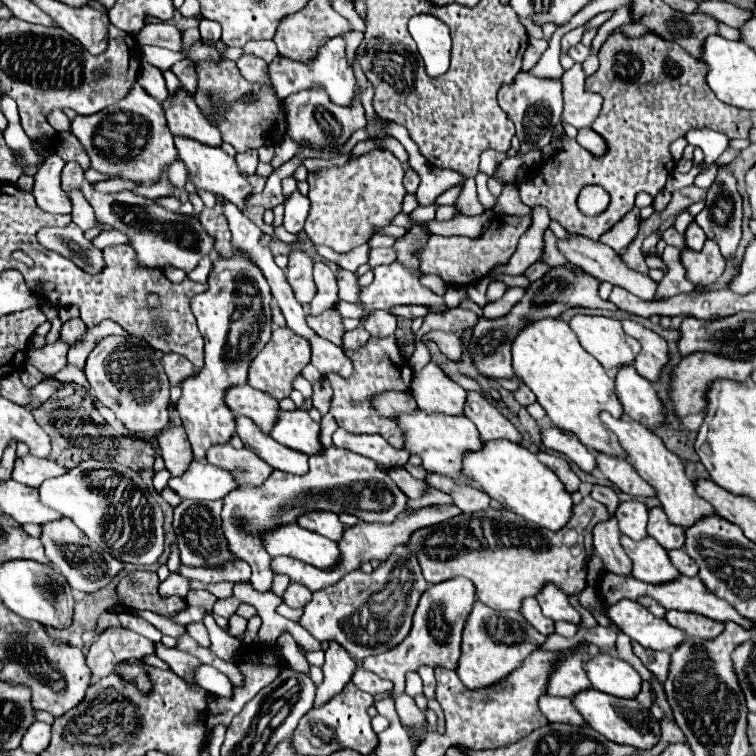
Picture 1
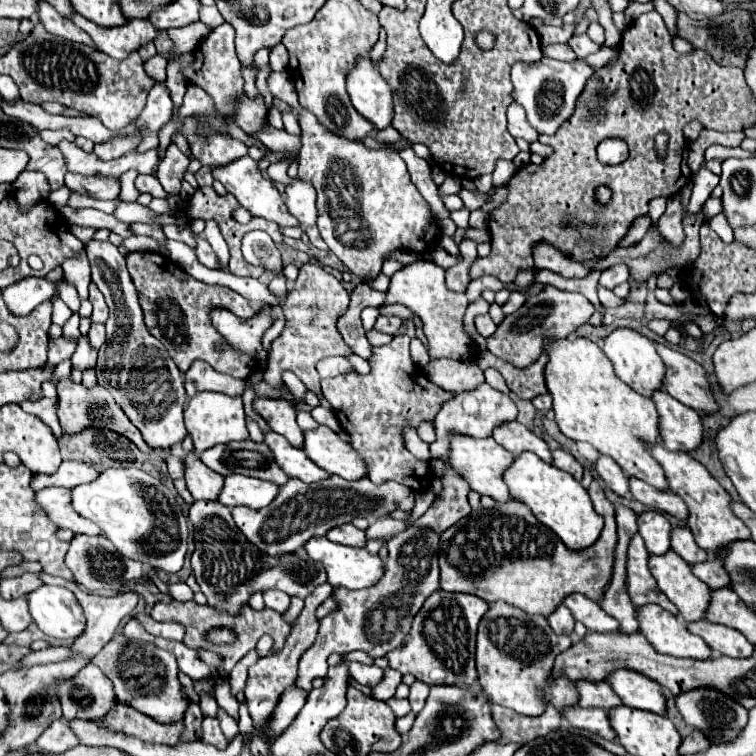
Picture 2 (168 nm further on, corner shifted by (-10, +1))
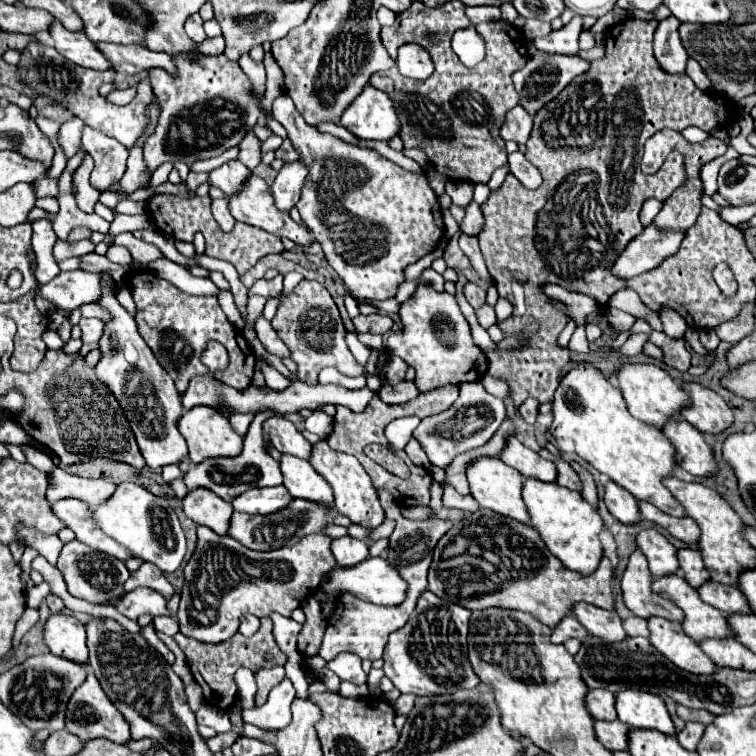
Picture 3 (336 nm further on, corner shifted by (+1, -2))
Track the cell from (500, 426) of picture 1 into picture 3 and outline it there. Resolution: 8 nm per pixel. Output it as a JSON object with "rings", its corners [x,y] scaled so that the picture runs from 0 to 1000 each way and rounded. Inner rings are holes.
{"rings":[[[680,575],[669,578],[667,597],[661,597],[661,607],[688,623],[690,628],[709,631],[714,636],[733,636],[735,634],[735,618],[730,610],[717,607],[709,597],[693,591]]]}

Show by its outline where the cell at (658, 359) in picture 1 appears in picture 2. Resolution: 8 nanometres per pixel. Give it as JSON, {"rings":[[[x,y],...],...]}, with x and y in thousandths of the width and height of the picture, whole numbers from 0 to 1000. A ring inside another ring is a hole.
{"rings":[[[869,455],[872,471],[882,479],[880,495],[880,516],[898,529],[901,534],[930,545],[930,548],[948,548],[951,537],[940,519],[940,508],[927,481],[914,476],[911,471],[888,463],[882,458]]]}

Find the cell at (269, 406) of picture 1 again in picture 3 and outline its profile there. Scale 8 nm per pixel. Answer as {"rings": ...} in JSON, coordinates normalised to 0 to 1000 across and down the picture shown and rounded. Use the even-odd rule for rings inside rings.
{"rings":[[[362,549],[354,557],[349,557],[347,567],[349,567],[349,575],[357,581],[357,586],[370,599],[384,599],[384,602],[397,604],[397,607],[410,604],[413,589],[397,575],[397,570],[378,552]]]}

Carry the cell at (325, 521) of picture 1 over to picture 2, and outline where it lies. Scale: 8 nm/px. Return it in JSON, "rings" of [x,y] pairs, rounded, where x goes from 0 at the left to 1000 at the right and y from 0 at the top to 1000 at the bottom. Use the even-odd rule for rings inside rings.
{"rings":[[[454,693],[454,696],[446,696],[443,701],[435,701],[433,712],[438,717],[448,717],[454,722],[472,722],[472,725],[480,725],[485,720],[485,712],[483,712],[483,704],[480,701],[472,701],[467,693]]]}

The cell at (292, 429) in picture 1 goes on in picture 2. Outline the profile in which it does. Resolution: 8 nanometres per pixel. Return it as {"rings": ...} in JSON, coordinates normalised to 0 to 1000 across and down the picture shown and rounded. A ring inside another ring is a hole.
{"rings":[[[430,563],[403,571],[401,595],[419,616],[435,627],[451,630],[456,635],[478,635],[485,630],[485,616],[475,598]]]}

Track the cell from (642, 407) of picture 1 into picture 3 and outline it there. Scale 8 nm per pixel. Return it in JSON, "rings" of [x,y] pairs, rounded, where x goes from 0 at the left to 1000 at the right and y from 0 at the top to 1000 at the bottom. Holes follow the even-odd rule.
{"rings":[[[886,552],[878,562],[878,575],[894,594],[894,612],[915,628],[934,631],[950,623],[939,589],[931,583],[931,575],[905,554]]]}

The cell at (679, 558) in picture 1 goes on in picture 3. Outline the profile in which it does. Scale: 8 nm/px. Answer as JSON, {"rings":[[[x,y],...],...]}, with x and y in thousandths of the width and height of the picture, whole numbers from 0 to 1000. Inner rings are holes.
{"rings":[[[934,769],[931,774],[926,774],[923,787],[926,792],[931,792],[934,798],[958,811],[992,811],[987,790],[974,776],[952,774],[947,769]]]}

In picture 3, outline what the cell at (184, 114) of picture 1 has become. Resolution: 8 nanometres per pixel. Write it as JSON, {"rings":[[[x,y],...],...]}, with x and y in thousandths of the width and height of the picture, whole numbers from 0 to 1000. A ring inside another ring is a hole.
{"rings":[[[307,210],[307,213],[286,221],[283,226],[278,226],[275,239],[278,239],[278,245],[294,250],[299,258],[310,258],[317,253],[320,242],[325,239],[328,231],[331,231],[331,226],[315,210]]]}

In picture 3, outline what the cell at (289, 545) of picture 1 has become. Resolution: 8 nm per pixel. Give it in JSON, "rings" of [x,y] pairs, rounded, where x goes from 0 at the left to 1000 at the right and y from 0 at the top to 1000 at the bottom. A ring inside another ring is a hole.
{"rings":[[[487,737],[487,739],[476,742],[476,747],[466,747],[466,750],[444,747],[442,753],[437,753],[429,761],[429,766],[423,769],[421,782],[429,782],[442,790],[447,790],[452,784],[466,784],[479,795],[489,795],[489,798],[500,798],[500,800],[526,800],[534,792],[537,771],[524,758],[524,753],[513,747],[513,742],[508,737]]]}

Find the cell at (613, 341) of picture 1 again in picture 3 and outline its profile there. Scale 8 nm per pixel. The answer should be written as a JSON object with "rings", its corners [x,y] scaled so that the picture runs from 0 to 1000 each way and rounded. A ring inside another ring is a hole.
{"rings":[[[823,480],[817,483],[812,499],[817,501],[817,509],[820,509],[820,517],[823,517],[823,525],[828,528],[828,536],[833,541],[833,546],[852,557],[852,560],[860,560],[870,567],[876,567],[878,557],[886,552],[886,549],[897,549],[899,541],[905,536],[910,536],[910,522],[899,515],[899,509],[894,509],[894,504],[884,496],[884,491],[862,483],[862,480]]]}

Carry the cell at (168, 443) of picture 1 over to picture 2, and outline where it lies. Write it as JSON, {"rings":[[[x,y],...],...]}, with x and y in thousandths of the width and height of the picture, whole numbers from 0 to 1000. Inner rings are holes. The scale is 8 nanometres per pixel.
{"rings":[[[253,598],[245,606],[245,635],[247,646],[255,656],[255,661],[271,661],[271,664],[284,664],[290,659],[290,651],[295,648],[295,630],[284,627],[282,622],[274,622],[269,611],[263,611],[261,601]]]}

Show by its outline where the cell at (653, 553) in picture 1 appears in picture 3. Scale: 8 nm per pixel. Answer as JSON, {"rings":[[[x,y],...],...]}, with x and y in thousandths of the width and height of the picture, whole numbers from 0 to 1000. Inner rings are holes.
{"rings":[[[889,758],[886,763],[870,763],[862,769],[862,782],[876,787],[878,792],[892,795],[905,808],[902,832],[910,843],[918,848],[929,848],[937,843],[966,843],[966,829],[960,824],[958,811],[952,806],[942,806],[937,798],[931,798],[921,779],[905,769],[905,763]]]}

